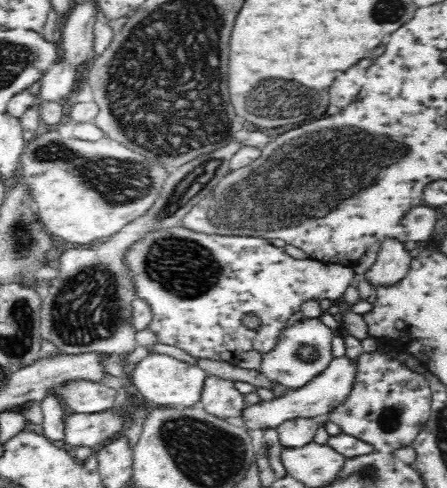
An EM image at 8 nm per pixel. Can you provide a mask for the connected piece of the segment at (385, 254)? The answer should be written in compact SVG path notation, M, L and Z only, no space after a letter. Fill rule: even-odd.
M384 240L375 261L364 271L358 280L363 279L374 289L388 288L404 280L412 262L409 250L397 240Z

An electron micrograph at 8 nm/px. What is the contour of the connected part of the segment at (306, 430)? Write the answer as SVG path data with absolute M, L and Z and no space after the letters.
M294 418L275 426L280 447L302 448L314 440L319 418Z

